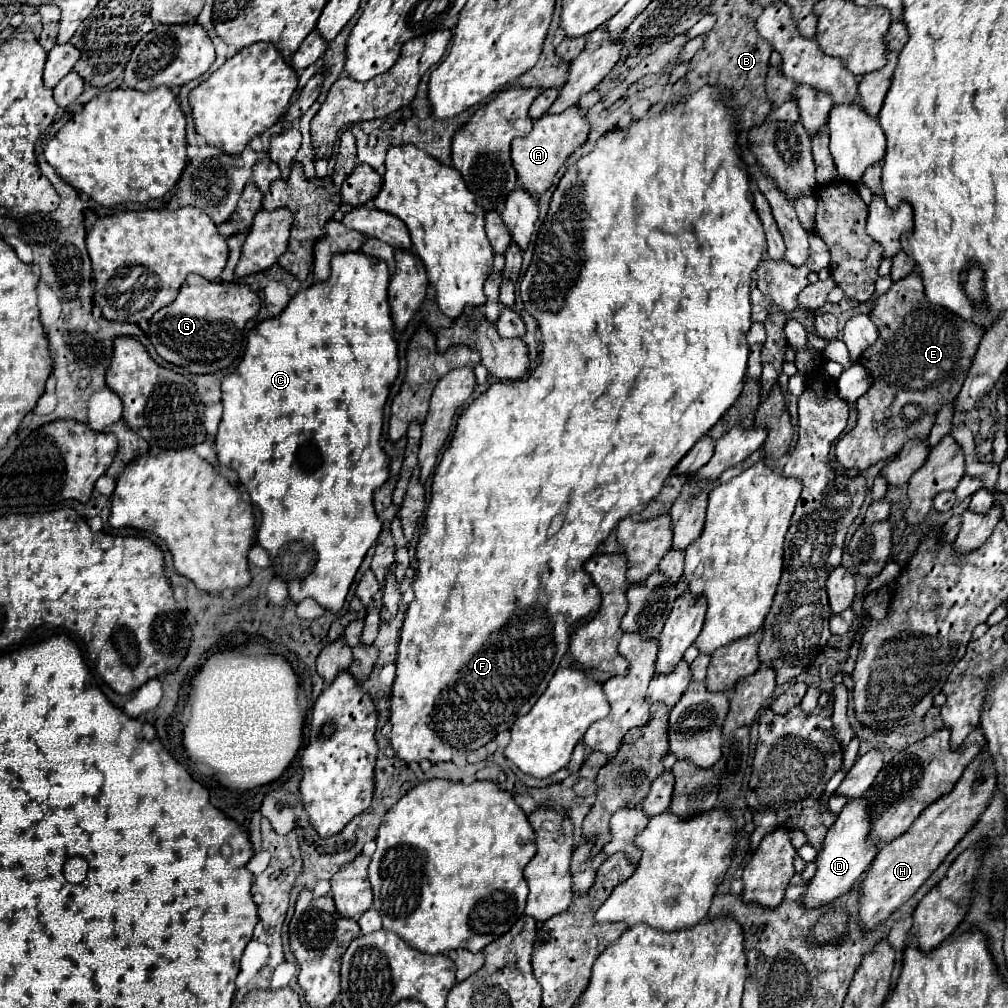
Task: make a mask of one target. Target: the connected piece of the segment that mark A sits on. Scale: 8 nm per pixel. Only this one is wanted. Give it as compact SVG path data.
M577 105L571 109L565 109L559 115L545 113L543 117L539 117L533 123L531 133L523 139L515 139L513 147L511 147L511 159L513 159L517 177L521 181L521 187L527 189L533 197L543 195L553 185L553 177L563 167L567 157L573 155L573 151L587 141L589 131L591 131L591 125L589 125L583 109Z

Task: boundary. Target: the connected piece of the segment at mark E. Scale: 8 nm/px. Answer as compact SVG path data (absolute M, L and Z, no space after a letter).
M913 271L907 277L895 281L891 289L877 299L873 311L869 313L871 321L879 327L879 339L863 353L859 361L873 375L873 385L857 401L857 425L835 445L835 457L845 469L855 467L865 471L879 461L895 457L905 441L913 437L925 439L935 423L935 415L943 405L957 397L969 373L971 361L977 353L977 345L985 329L979 329L979 325L975 325L973 321L963 321L963 317L955 317L955 313L943 309L941 305L931 305L925 299L923 291L925 289L921 283L921 275Z

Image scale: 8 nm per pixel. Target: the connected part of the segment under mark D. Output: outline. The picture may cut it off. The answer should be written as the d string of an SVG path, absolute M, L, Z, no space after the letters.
M863 797L849 799L843 811L837 815L837 821L827 831L823 849L815 859L817 873L807 883L807 889L803 893L803 903L807 907L827 907L839 895L847 893L855 885L855 881L861 879L861 875L867 871L875 855L879 853L879 845L867 845L869 831L871 831L871 813L867 813L867 801L863 801Z

